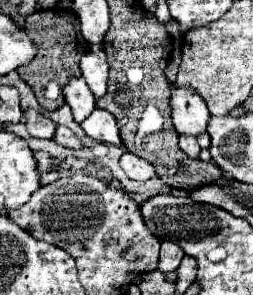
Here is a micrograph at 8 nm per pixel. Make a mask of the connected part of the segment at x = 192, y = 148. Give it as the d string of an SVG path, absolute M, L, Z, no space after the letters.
M181 135L179 137L179 147L183 149L183 153L187 153L189 157L199 157L201 147L197 145L197 137L189 137L189 135Z

